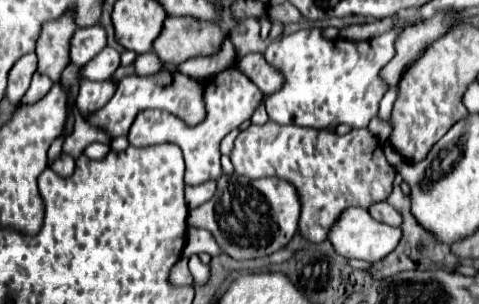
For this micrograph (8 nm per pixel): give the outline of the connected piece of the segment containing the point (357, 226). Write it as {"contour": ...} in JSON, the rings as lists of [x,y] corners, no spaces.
{"contour":[[[352,207],[352,209],[344,209],[340,213],[340,217],[332,223],[332,227],[328,231],[328,241],[332,243],[336,253],[340,253],[346,259],[362,259],[362,261],[374,263],[374,261],[380,261],[382,257],[386,257],[398,245],[400,235],[402,235],[402,231],[398,227],[378,223],[370,217],[370,213],[366,209]]]}

